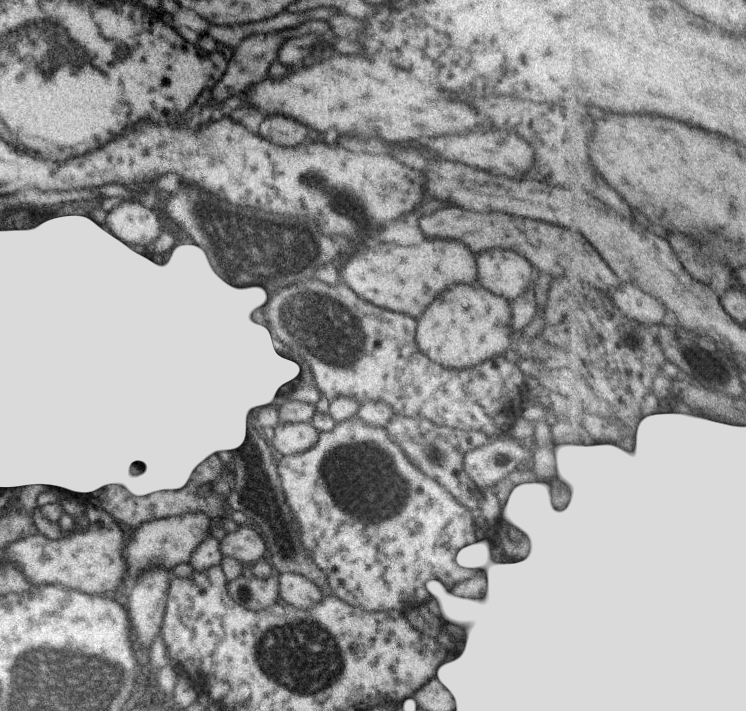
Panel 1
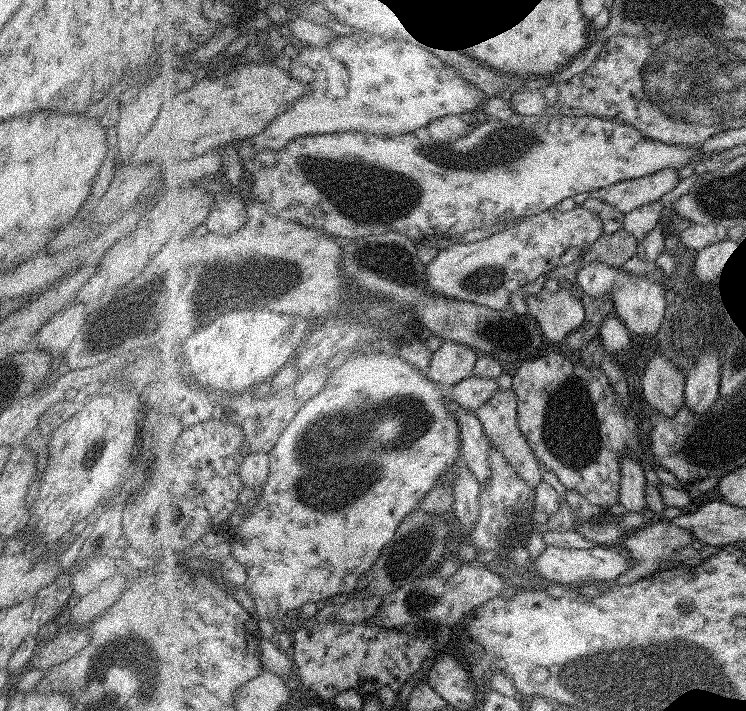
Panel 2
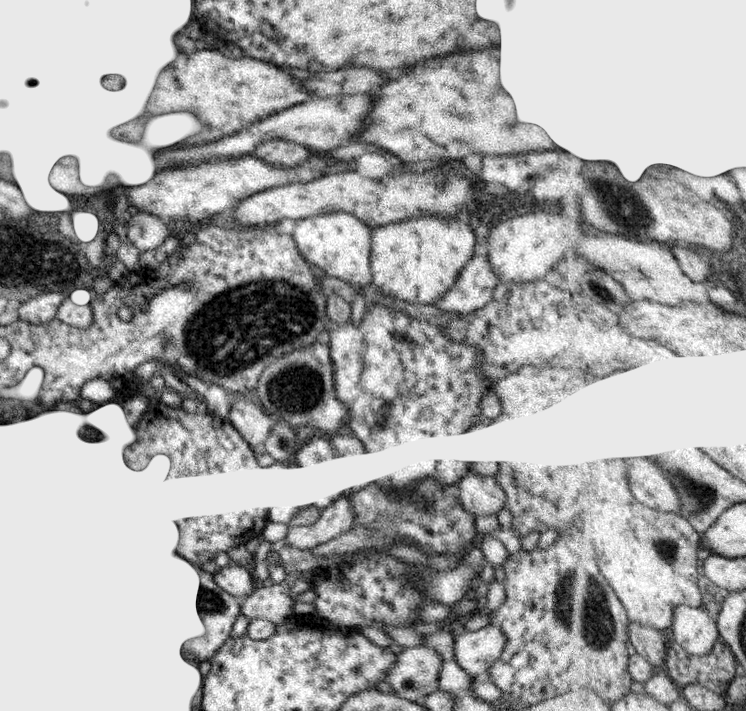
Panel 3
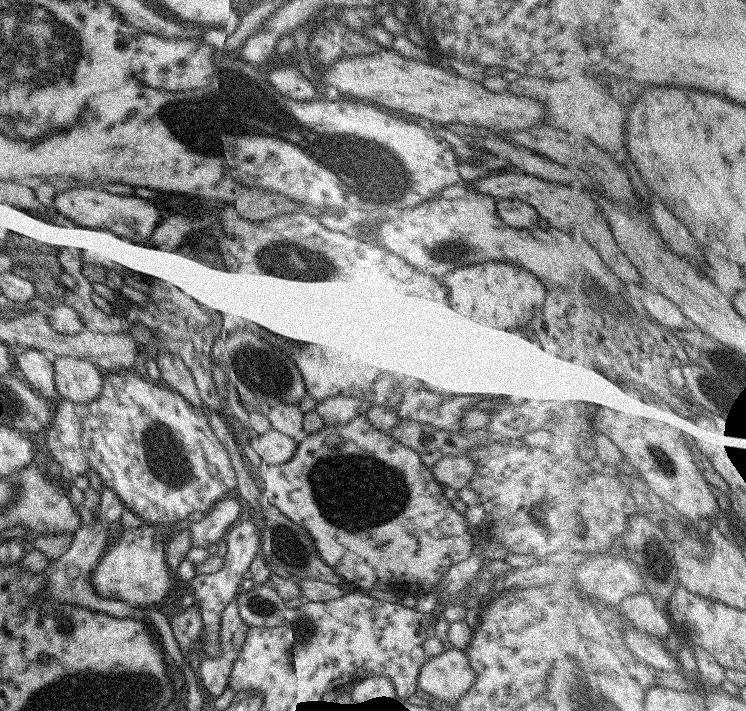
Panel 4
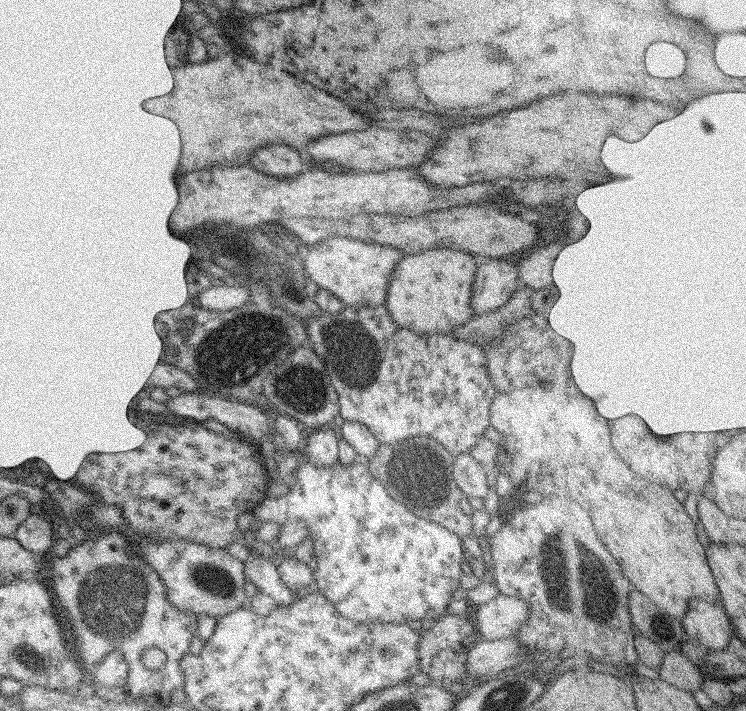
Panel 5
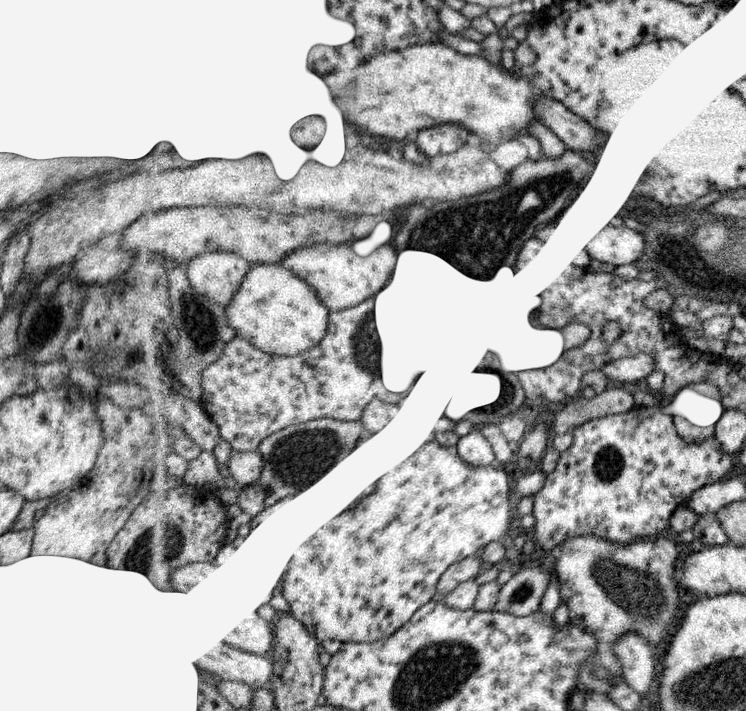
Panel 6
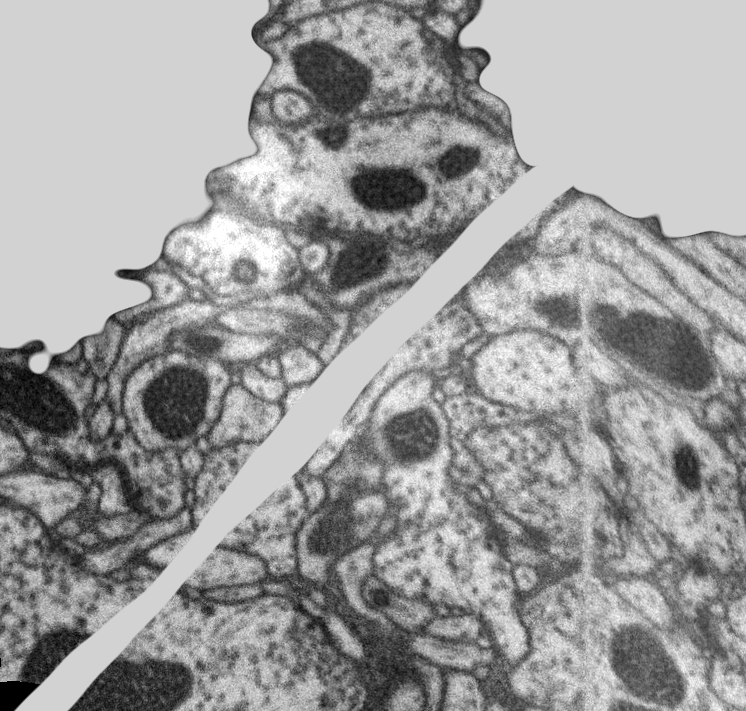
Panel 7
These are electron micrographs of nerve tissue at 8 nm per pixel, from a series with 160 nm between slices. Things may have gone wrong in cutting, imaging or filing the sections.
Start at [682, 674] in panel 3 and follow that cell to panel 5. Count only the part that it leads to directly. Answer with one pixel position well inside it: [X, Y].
[738, 662]

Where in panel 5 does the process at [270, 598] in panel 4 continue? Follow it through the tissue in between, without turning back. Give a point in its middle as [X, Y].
[200, 581]

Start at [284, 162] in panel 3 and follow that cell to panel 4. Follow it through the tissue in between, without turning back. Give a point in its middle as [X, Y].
[288, 81]

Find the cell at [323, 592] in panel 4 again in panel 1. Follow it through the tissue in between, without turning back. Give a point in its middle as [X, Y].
[297, 592]

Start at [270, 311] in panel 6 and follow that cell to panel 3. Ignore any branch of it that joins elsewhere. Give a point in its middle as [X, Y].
[415, 262]

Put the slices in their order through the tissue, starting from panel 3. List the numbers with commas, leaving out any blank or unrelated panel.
3, 5, 6, 1, 4, 2, 7

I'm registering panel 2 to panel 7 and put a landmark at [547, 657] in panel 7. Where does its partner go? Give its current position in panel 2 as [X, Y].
[221, 636]

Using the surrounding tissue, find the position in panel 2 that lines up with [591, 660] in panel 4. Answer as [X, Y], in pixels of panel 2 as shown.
[147, 657]

